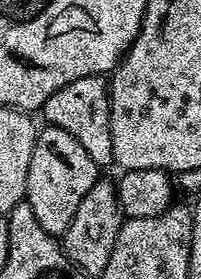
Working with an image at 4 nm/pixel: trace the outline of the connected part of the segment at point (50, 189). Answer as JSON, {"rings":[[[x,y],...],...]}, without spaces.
{"rings":[[[43,125],[38,131],[38,139],[32,148],[32,160],[28,168],[25,201],[36,212],[36,220],[40,220],[40,228],[55,236],[62,236],[72,224],[73,216],[88,190],[100,178],[100,168],[84,152],[84,148],[76,141],[76,136],[64,132],[64,128]]]}

